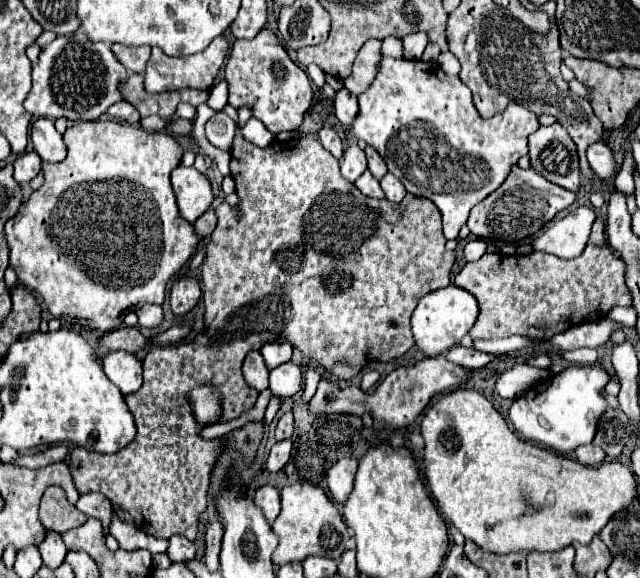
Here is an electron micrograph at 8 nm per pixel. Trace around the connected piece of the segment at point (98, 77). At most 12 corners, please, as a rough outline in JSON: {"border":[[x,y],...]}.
{"border":[[78,30],[32,64],[34,118],[98,120],[126,68]]}

